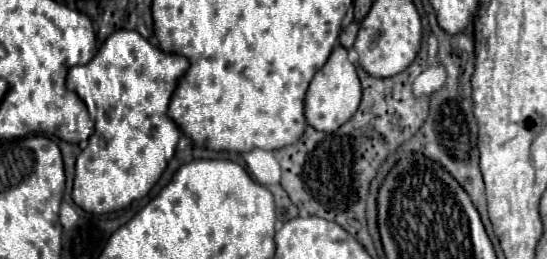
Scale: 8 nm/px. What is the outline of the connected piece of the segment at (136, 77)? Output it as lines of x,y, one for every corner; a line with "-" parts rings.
121,29
107,37
89,65
77,65
69,71
67,89
79,95
95,121
95,133
75,163
75,205
101,215
119,211
151,191
181,135
177,125
167,119
167,105
187,69
185,57
167,55
137,31

